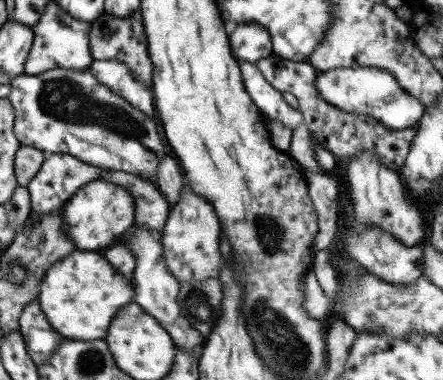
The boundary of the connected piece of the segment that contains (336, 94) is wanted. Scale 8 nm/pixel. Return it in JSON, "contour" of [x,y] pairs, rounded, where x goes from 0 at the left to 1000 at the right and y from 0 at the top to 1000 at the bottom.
{"contour":[[[847,174],[711,184],[707,229],[740,274],[777,295],[837,305],[880,342],[898,345],[939,332],[959,287],[950,268],[898,226],[894,208],[874,184]]]}

